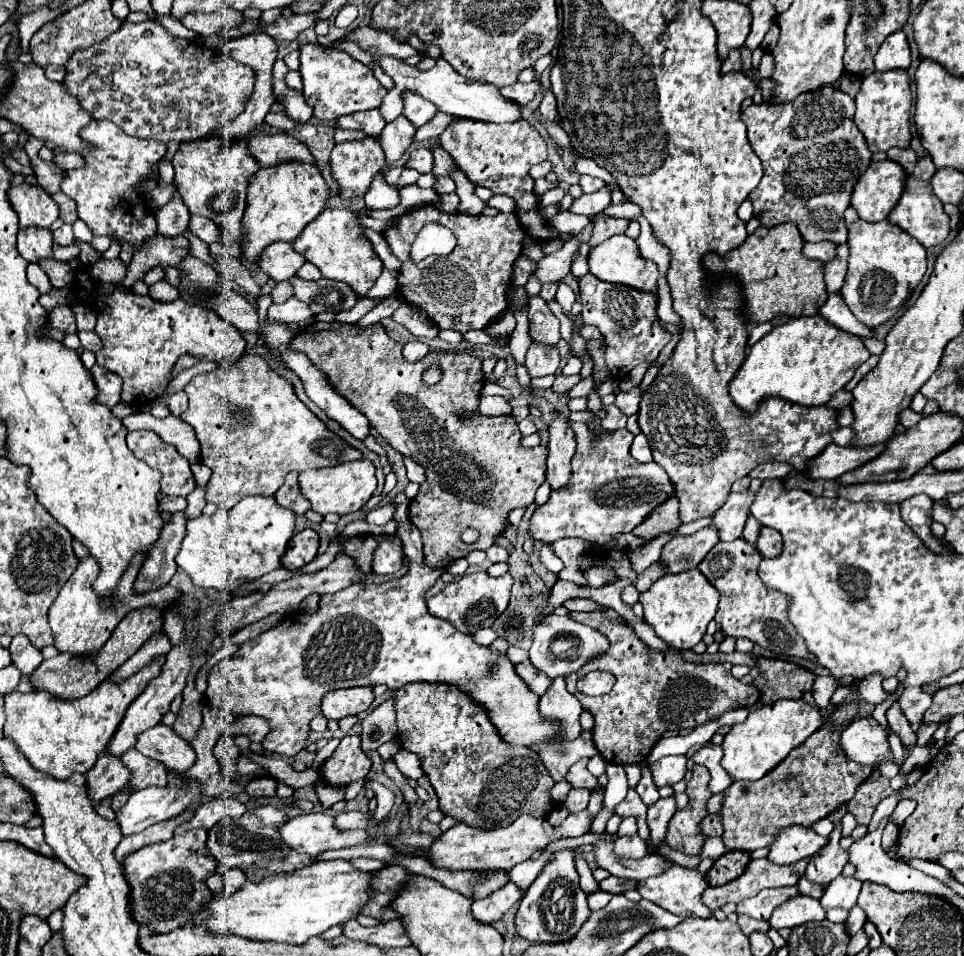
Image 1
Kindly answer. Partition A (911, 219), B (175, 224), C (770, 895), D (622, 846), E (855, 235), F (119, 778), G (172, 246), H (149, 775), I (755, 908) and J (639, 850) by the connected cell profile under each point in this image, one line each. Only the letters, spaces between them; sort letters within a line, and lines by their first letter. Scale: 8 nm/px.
A
B
C I
D J
E
F
G
H

